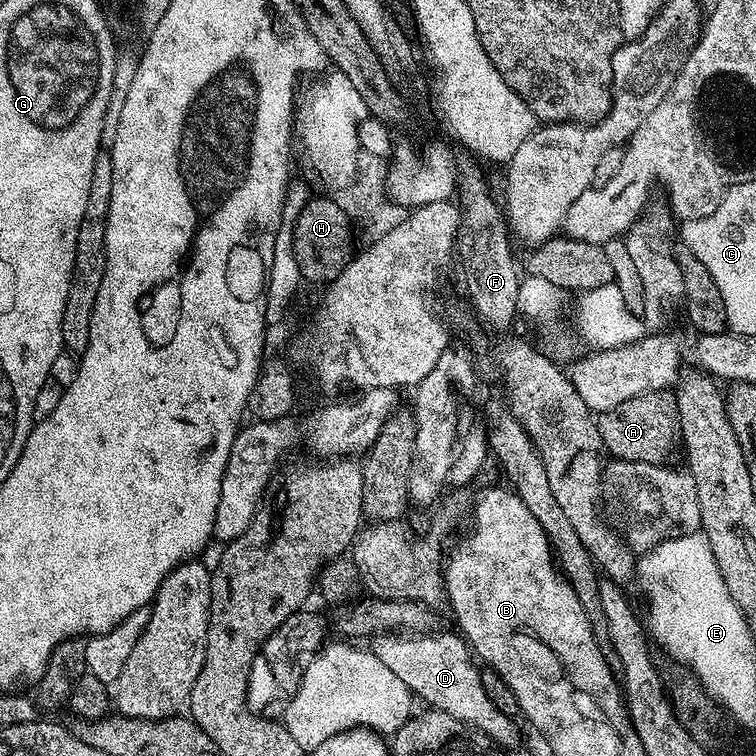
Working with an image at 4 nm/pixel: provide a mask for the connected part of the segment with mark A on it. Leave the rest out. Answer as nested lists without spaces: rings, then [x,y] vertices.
[[[671,391],[647,392],[638,394],[638,398],[630,398],[610,410],[599,413],[596,421],[600,431],[601,445],[606,449],[609,457],[617,460],[644,460],[648,464],[664,462],[672,452],[672,447],[678,444],[678,417],[676,402]]]

